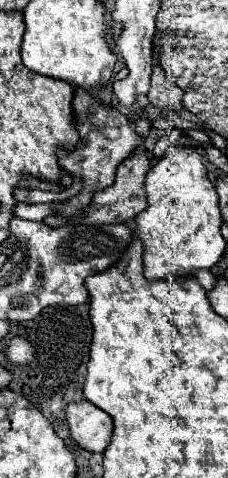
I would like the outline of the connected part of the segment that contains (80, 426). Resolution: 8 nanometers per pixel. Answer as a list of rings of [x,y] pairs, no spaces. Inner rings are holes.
[[[71,402],[65,408],[71,438],[89,452],[103,452],[109,446],[113,422],[109,414],[103,414],[91,402]]]

